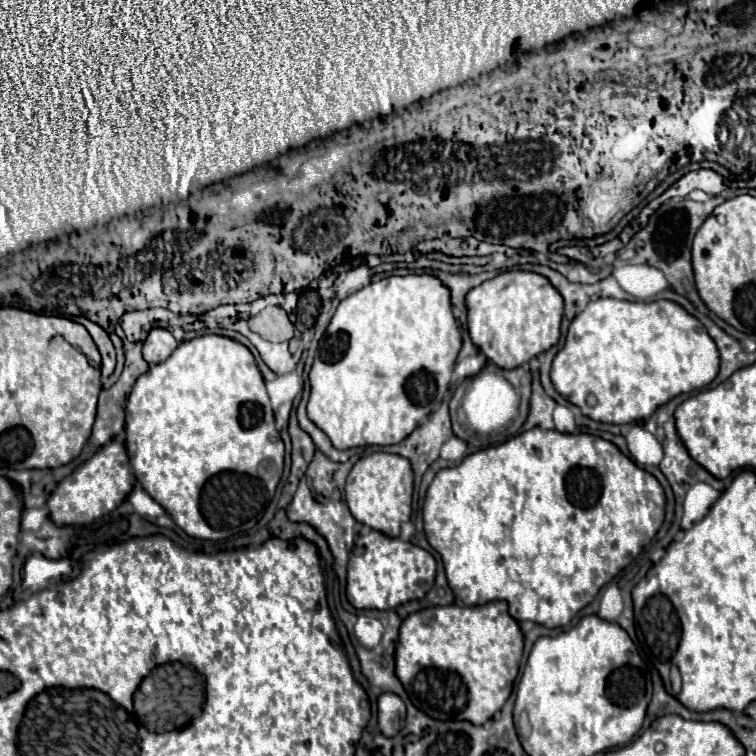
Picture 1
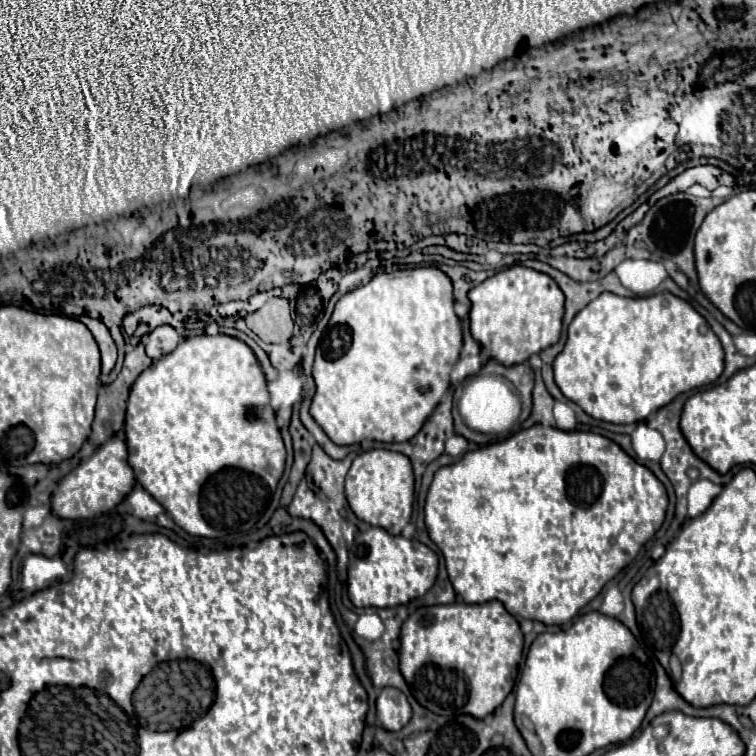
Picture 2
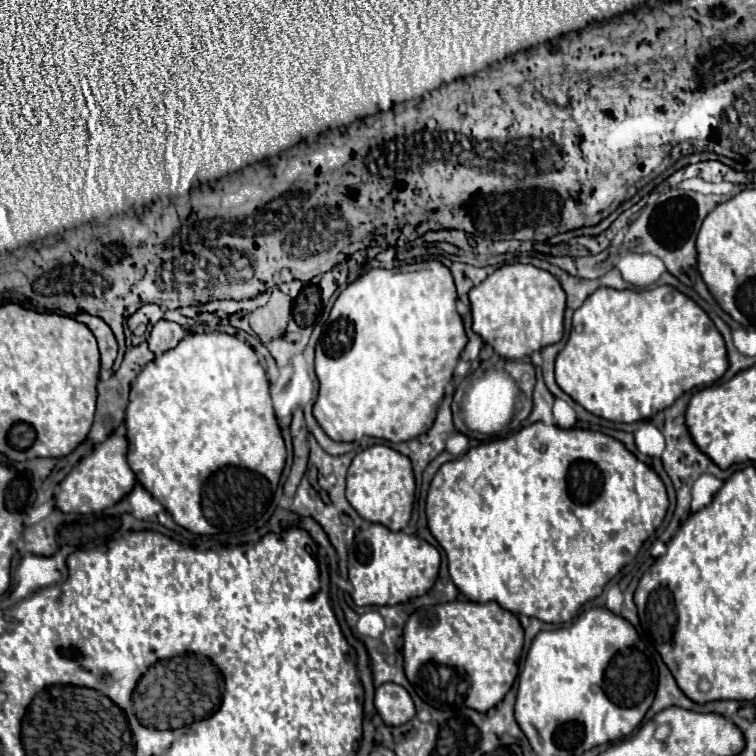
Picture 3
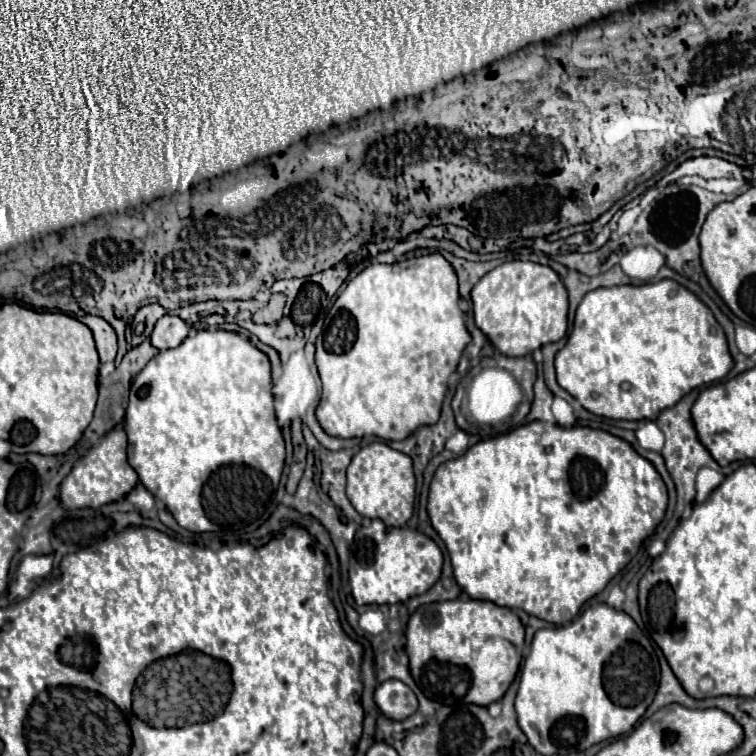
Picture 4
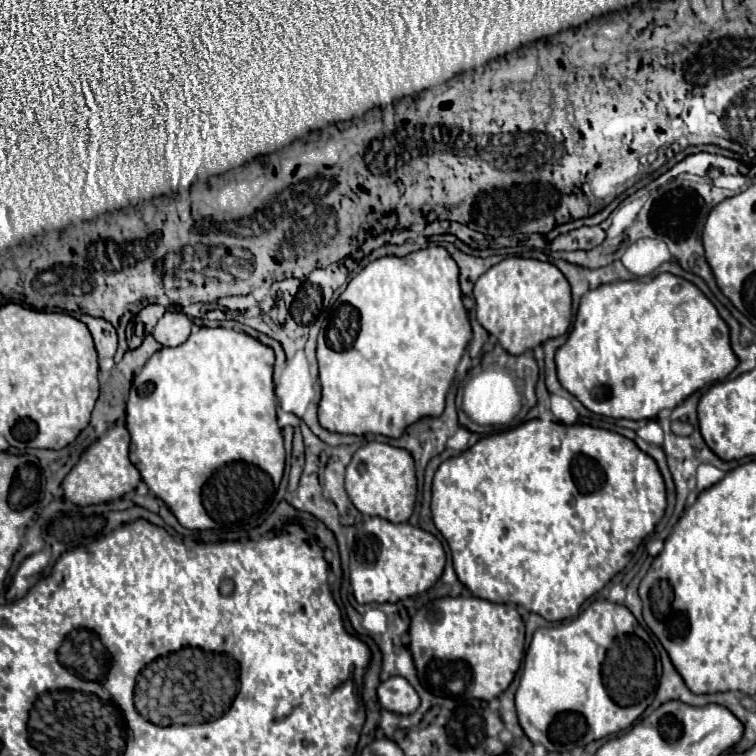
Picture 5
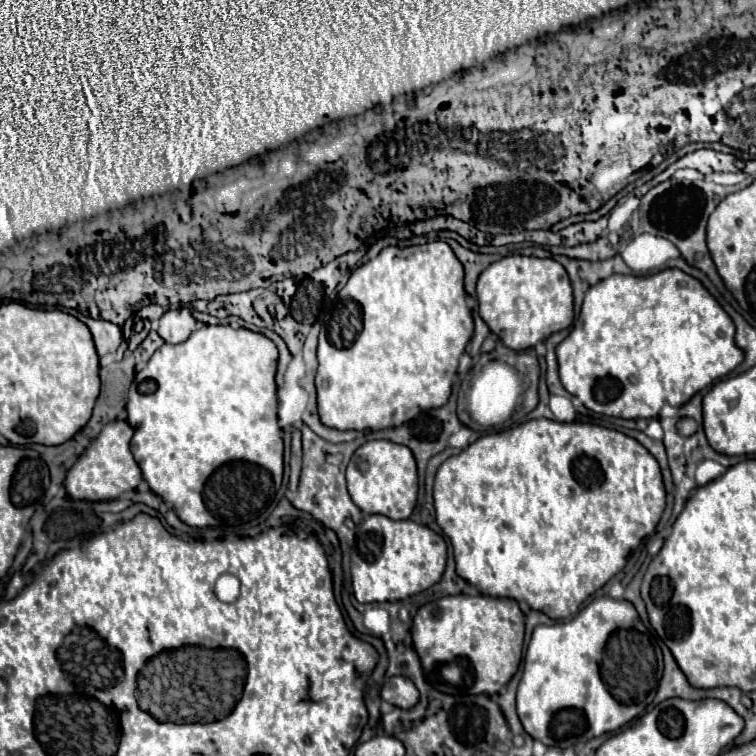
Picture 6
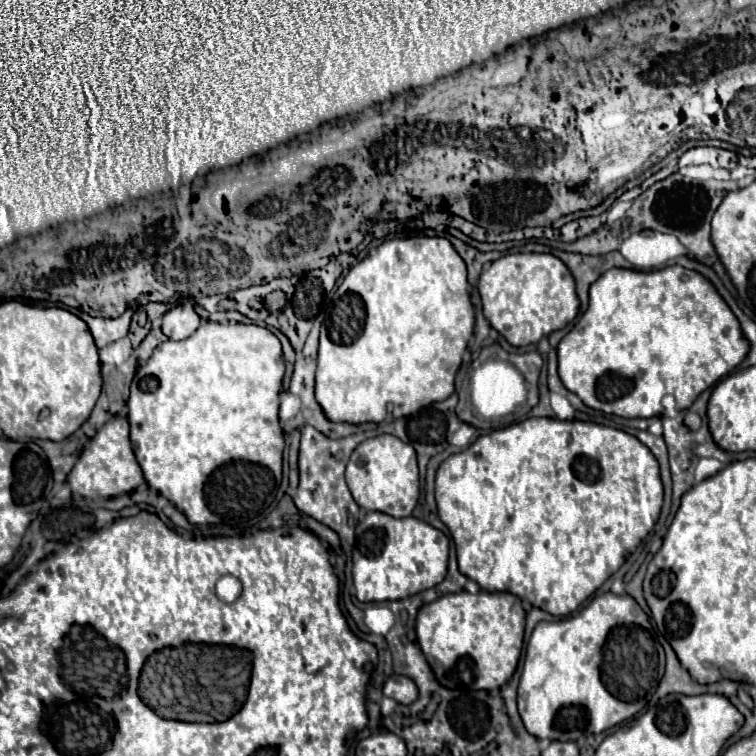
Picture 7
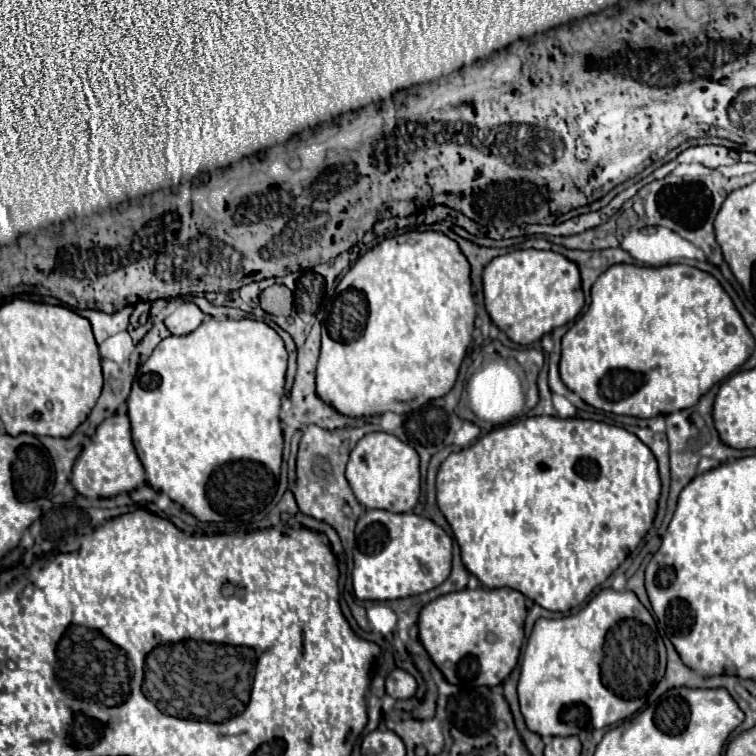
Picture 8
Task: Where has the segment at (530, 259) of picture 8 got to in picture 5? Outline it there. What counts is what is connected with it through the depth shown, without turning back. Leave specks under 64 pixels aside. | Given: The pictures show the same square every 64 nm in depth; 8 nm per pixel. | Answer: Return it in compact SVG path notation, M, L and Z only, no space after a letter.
M506 258L484 272L474 286L476 318L508 354L524 354L546 340L562 336L570 326L570 286L564 274L550 262Z

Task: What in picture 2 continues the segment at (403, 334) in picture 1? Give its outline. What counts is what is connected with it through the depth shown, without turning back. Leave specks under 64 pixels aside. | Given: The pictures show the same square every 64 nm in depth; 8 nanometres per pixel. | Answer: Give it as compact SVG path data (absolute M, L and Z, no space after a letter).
M424 266L424 268L414 268L414 270L398 270L398 272L390 272L390 274L378 274L374 276L368 284L344 294L336 308L334 314L328 322L328 328L324 330L318 348L316 348L316 360L314 360L314 368L312 368L312 378L316 384L316 394L312 398L310 404L310 412L312 418L316 420L316 424L320 424L320 428L328 434L328 438L338 444L338 446L352 446L352 444L360 444L362 440L374 440L374 442L406 442L410 440L424 424L424 420L432 414L432 410L436 408L436 404L440 402L440 398L444 396L444 392L450 386L450 372L458 360L462 348L462 328L460 328L460 320L454 314L454 296L452 296L452 282L450 278L440 272L438 268L432 266Z

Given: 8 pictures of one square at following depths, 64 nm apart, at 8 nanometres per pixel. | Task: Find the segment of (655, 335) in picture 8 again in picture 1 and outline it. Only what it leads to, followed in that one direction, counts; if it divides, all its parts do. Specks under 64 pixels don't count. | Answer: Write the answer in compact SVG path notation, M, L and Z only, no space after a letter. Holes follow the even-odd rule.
M600 298L588 304L584 312L572 320L566 334L566 344L552 362L550 378L556 392L570 404L578 406L584 416L606 424L630 424L644 422L658 406L682 392L686 394L708 386L718 374L718 364L718 348L708 336L706 328L678 304L668 300L628 302ZM588 394L598 398L594 408L586 406Z

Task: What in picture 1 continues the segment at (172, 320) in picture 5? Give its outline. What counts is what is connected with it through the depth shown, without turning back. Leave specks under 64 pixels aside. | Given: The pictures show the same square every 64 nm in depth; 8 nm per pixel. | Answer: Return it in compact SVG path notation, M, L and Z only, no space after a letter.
M154 328L148 338L144 340L144 348L142 348L142 356L148 362L148 366L156 366L160 362L164 362L174 348L178 346L178 342L174 340L174 336L164 330L164 328Z

